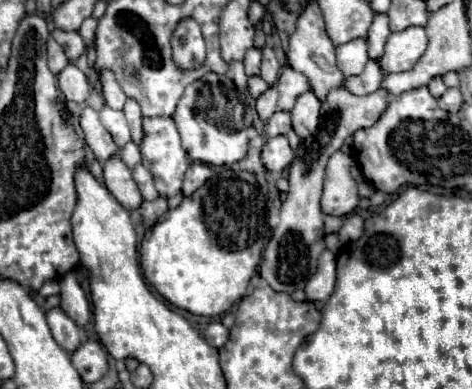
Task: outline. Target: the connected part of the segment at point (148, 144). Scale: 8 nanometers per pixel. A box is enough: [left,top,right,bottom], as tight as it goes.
[139,117,191,197]

